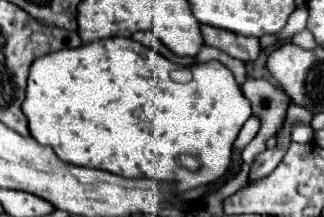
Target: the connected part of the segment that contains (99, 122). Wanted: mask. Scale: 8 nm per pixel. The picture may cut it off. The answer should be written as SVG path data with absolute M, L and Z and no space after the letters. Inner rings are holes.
M109 37L109 39L101 39L101 41L93 41L93 45L81 45L77 49L61 49L57 53L49 53L37 61L33 61L31 71L29 71L29 83L27 83L27 99L23 105L23 113L29 119L29 129L31 135L41 143L47 145L55 151L55 155L65 161L65 163L73 163L73 165L83 165L83 167L93 167L93 169L103 169L109 173L117 173L121 177L127 179L137 179L137 177L147 177L153 181L173 181L177 183L181 189L189 191L189 189L197 189L203 185L209 185L213 181L217 181L219 177L223 177L229 169L231 163L231 149L233 143L243 127L243 123L251 117L251 105L245 99L245 95L241 93L233 73L221 65L219 61L209 61L209 63L199 63L192 70L189 66L167 61L165 57L161 57L159 53L155 53L153 49L133 41L133 39L125 39L125 37ZM187 153L193 155L201 161L201 169L197 171L189 171L185 167L181 167L179 163L179 155Z

